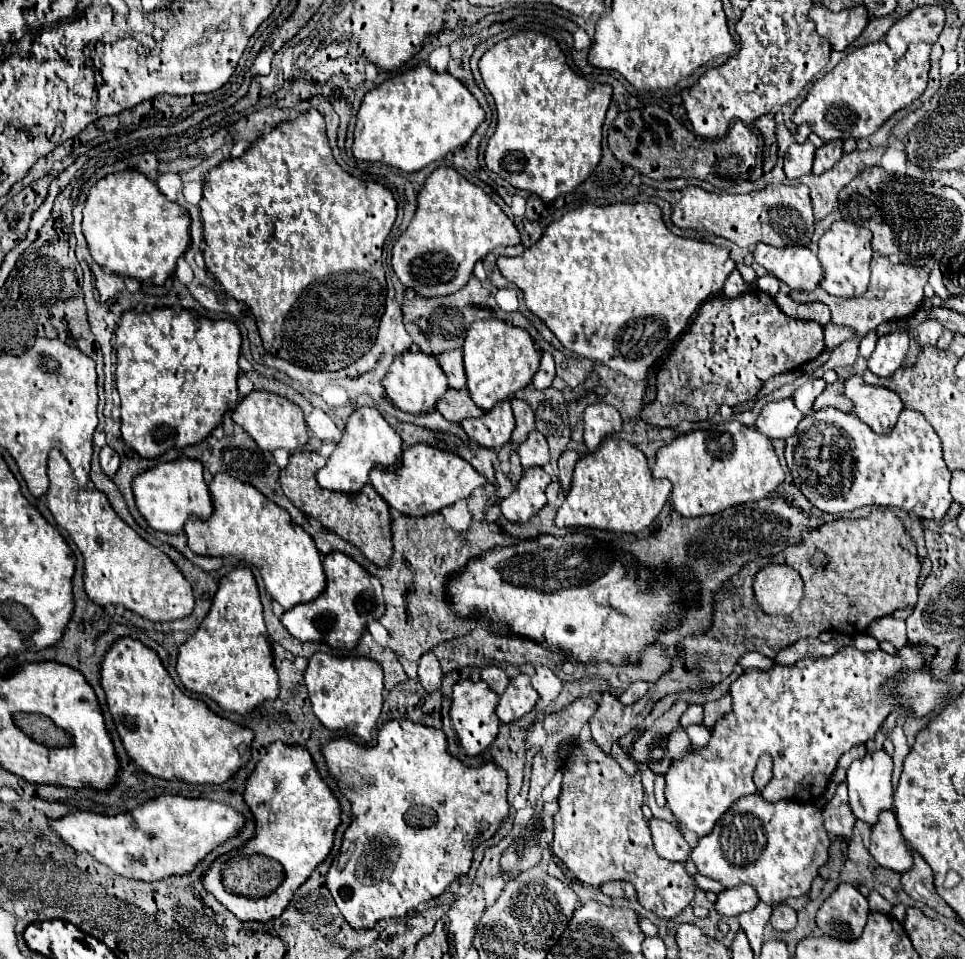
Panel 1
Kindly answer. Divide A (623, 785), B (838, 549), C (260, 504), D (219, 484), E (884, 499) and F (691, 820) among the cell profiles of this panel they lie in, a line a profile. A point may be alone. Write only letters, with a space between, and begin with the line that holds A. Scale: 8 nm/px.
A
B
C D
E
F

